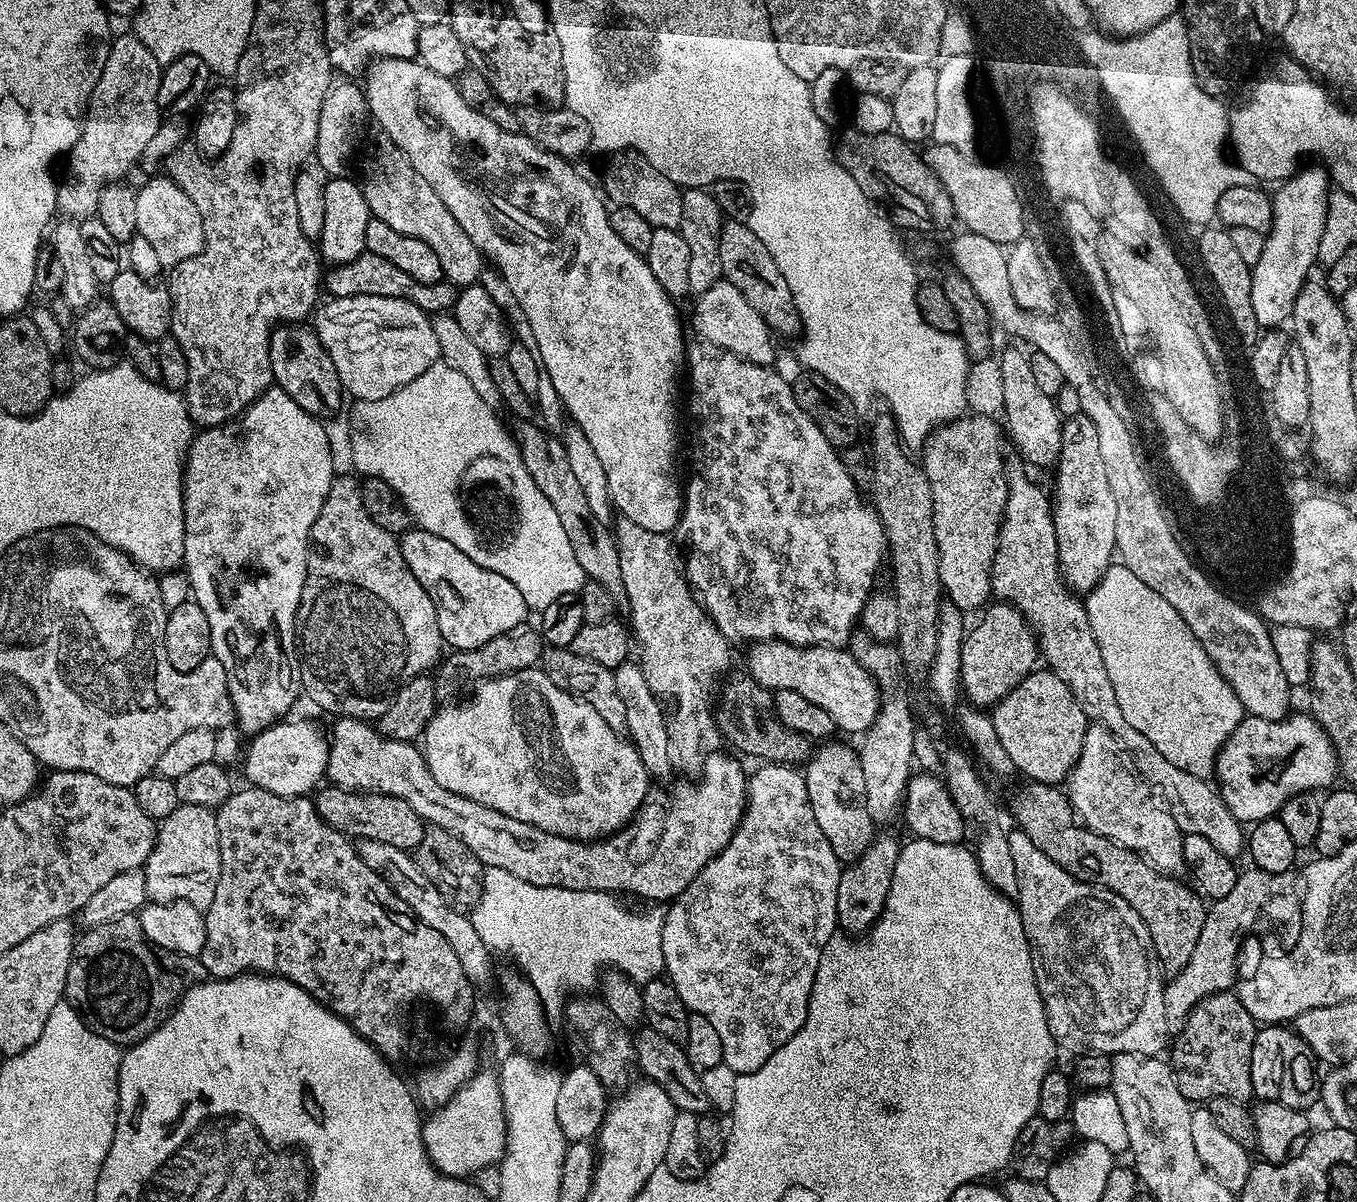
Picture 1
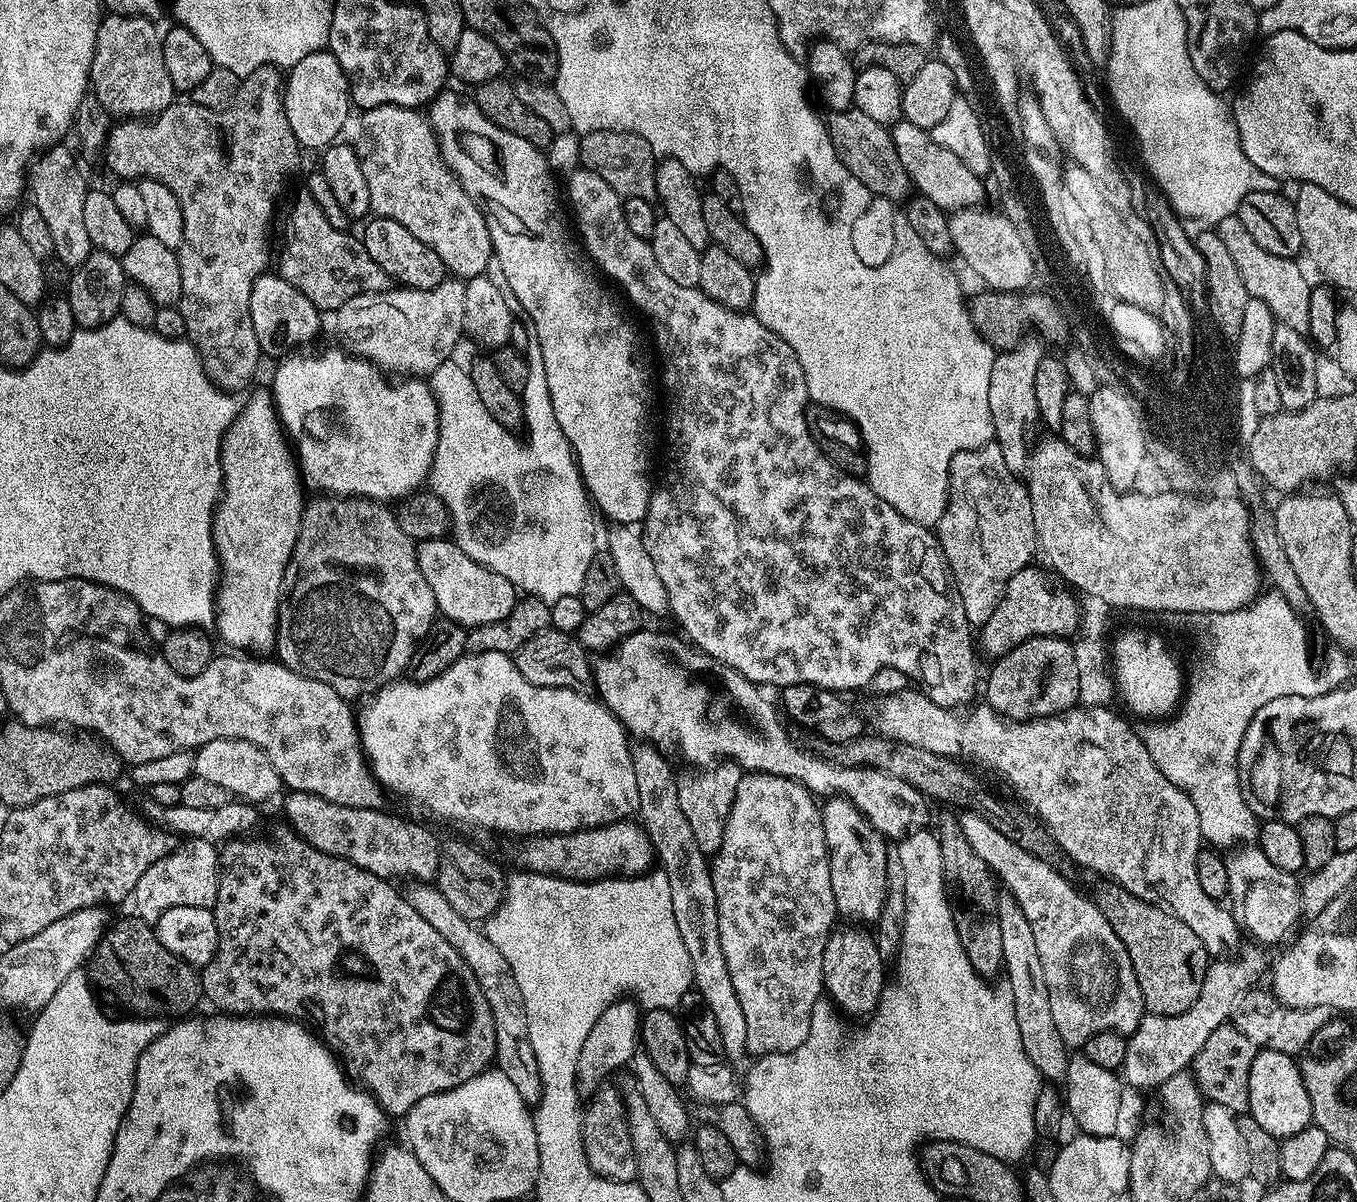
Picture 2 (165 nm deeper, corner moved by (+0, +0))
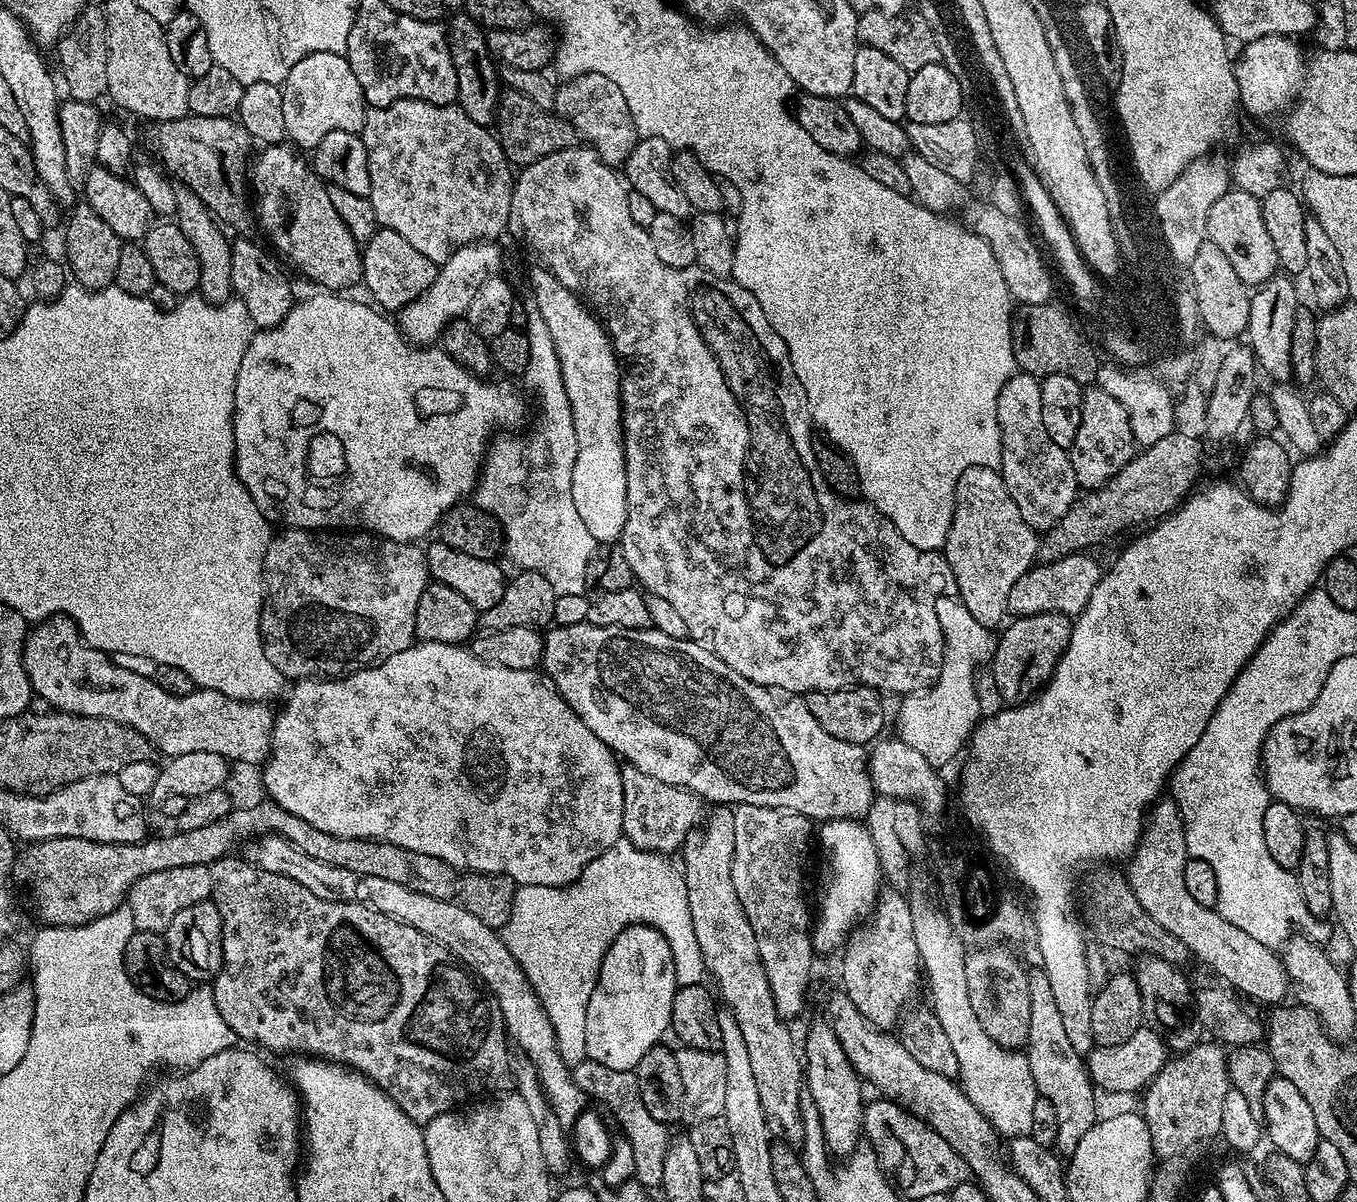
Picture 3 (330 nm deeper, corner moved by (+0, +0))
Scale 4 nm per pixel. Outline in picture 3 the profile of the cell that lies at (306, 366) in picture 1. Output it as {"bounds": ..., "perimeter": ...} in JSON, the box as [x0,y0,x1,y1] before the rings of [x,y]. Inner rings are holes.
{"bounds":[230,240,294,330],"perimeter":[[[252,240],[231,241],[230,282],[235,299],[246,306],[246,314],[250,314],[253,325],[263,330],[278,326],[282,318],[286,318],[294,303],[294,295],[292,296],[292,284],[288,281],[287,274],[280,269],[281,261],[261,244],[255,244]]]}

